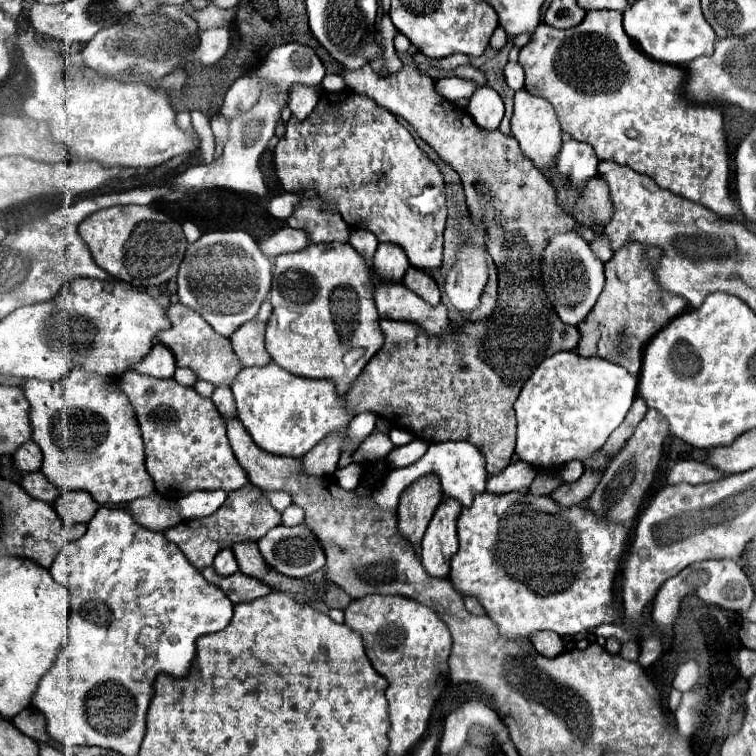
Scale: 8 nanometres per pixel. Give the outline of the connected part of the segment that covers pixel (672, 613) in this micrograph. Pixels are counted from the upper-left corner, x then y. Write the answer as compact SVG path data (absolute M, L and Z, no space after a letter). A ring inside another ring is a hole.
M731 559L699 561L691 567L687 567L687 571L681 571L679 575L671 577L667 583L663 583L663 587L659 587L659 595L655 595L653 609L651 609L653 623L659 629L671 629L679 617L681 601L687 595L697 595L701 601L705 601L709 605L719 605L719 607L735 611L739 615L745 615L755 599L749 577L743 573L743 569L735 561L731 561Z

